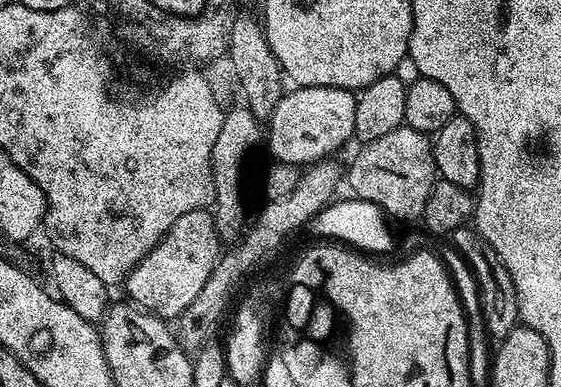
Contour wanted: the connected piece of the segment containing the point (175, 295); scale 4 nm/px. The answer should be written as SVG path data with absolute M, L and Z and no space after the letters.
M207 209L179 216L176 223L166 232L164 239L128 275L127 297L157 318L176 320L205 287L206 280L210 279L216 262L221 258L221 253L222 239L216 233L216 220Z

